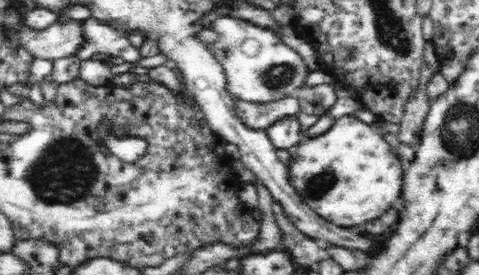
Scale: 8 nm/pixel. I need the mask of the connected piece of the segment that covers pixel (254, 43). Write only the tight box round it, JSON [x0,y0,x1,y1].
[212,17,312,102]

